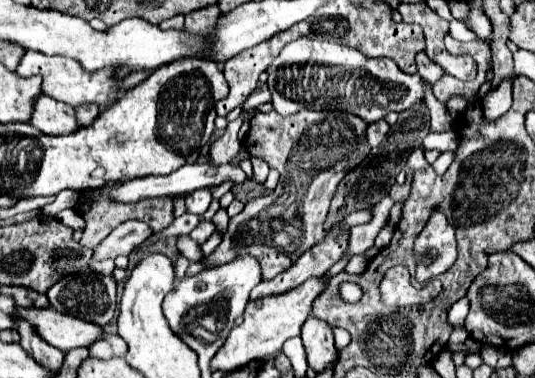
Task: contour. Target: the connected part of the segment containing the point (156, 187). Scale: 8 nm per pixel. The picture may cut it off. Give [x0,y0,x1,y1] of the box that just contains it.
[109,163,247,203]

